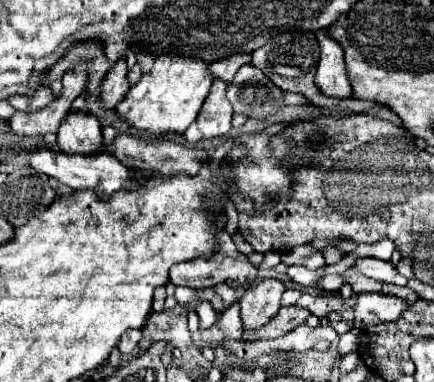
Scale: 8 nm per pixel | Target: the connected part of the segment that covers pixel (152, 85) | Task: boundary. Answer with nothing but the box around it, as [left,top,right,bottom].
[118,55,212,137]

